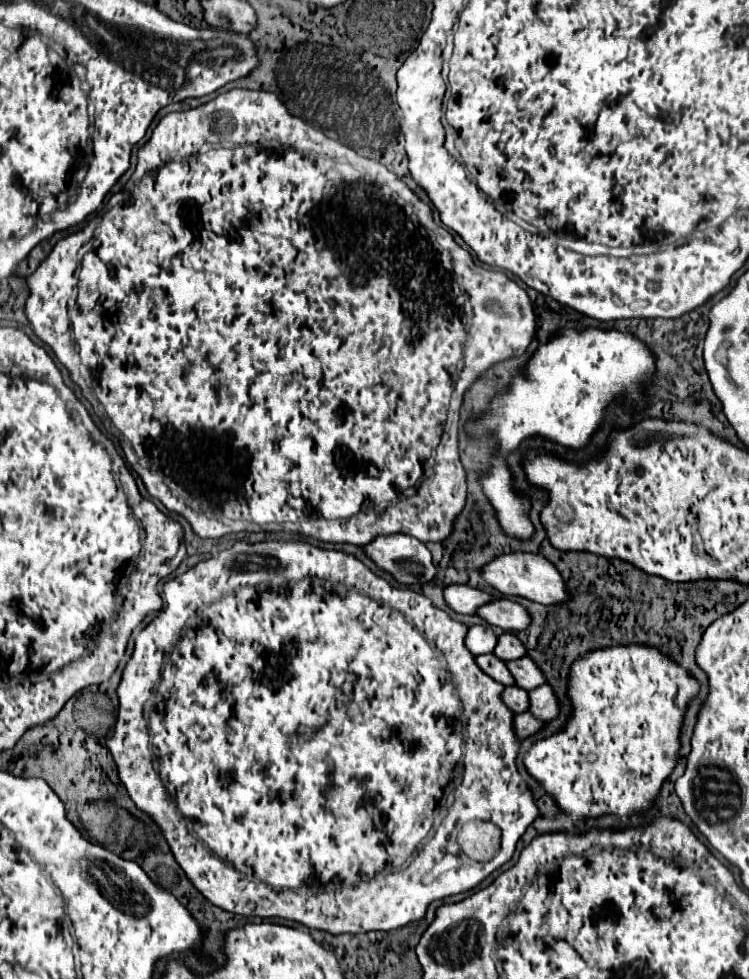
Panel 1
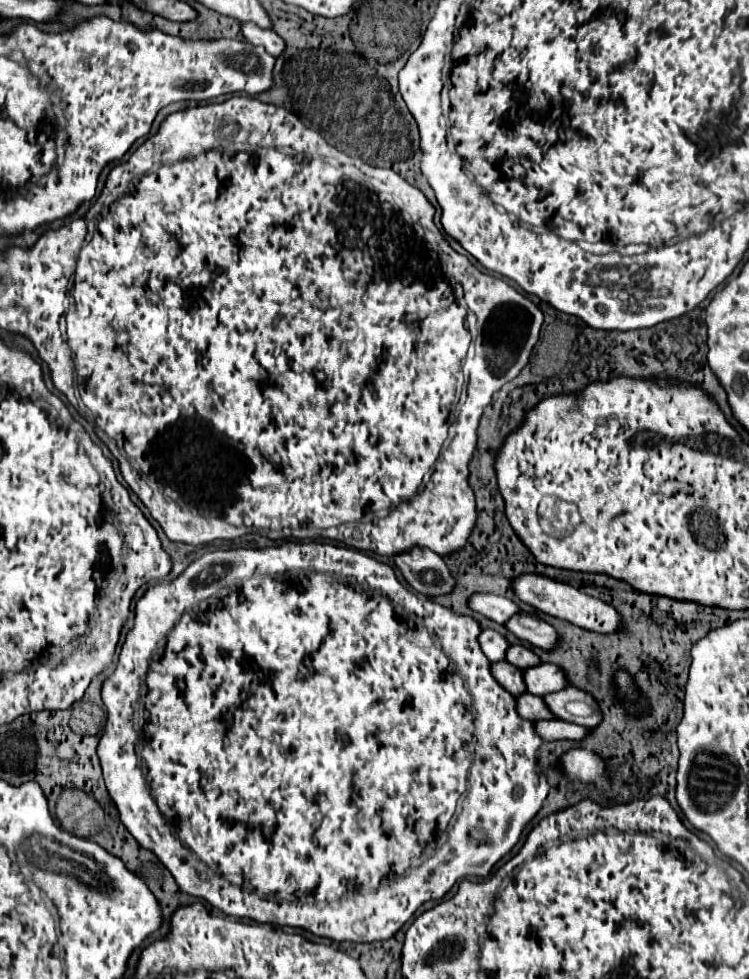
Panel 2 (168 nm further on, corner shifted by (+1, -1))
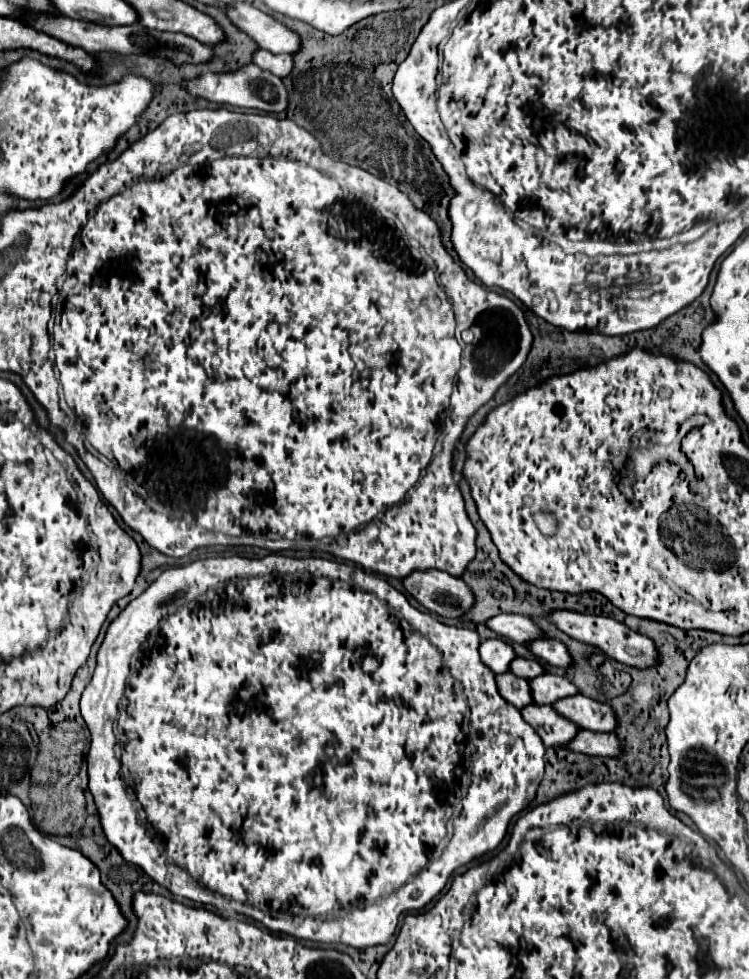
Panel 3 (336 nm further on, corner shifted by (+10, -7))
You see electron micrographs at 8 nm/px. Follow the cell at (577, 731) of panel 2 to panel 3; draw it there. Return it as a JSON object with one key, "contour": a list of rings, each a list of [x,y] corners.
{"contour":[[[582,730],[570,742],[568,750],[590,754],[590,756],[620,756],[622,754],[622,744],[620,744],[618,736],[614,736],[614,732],[602,734],[602,732]]]}

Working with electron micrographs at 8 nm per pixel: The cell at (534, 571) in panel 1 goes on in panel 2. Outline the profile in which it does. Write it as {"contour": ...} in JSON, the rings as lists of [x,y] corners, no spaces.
{"contour":[[[519,574],[519,578],[511,580],[511,588],[521,602],[533,606],[535,610],[549,614],[549,616],[555,616],[555,618],[563,618],[575,626],[585,628],[585,630],[595,630],[595,632],[607,634],[607,632],[615,632],[619,628],[619,614],[613,606],[609,606],[607,602],[601,602],[593,596],[587,596],[585,592],[581,592],[573,586],[567,586],[563,582],[555,582],[547,576]]]}

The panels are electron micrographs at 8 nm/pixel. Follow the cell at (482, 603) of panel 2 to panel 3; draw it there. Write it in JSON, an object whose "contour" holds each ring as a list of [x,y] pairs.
{"contour":[[[498,614],[488,620],[488,628],[524,646],[530,644],[530,640],[538,640],[546,636],[532,618],[520,616],[520,614]]]}

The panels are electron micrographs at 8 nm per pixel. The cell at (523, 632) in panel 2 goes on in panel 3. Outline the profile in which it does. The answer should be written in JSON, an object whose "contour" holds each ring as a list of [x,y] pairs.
{"contour":[[[542,638],[542,640],[534,640],[528,646],[538,658],[542,658],[544,662],[552,664],[552,666],[560,666],[560,668],[570,668],[572,666],[572,656],[568,652],[568,648],[552,638]]]}

